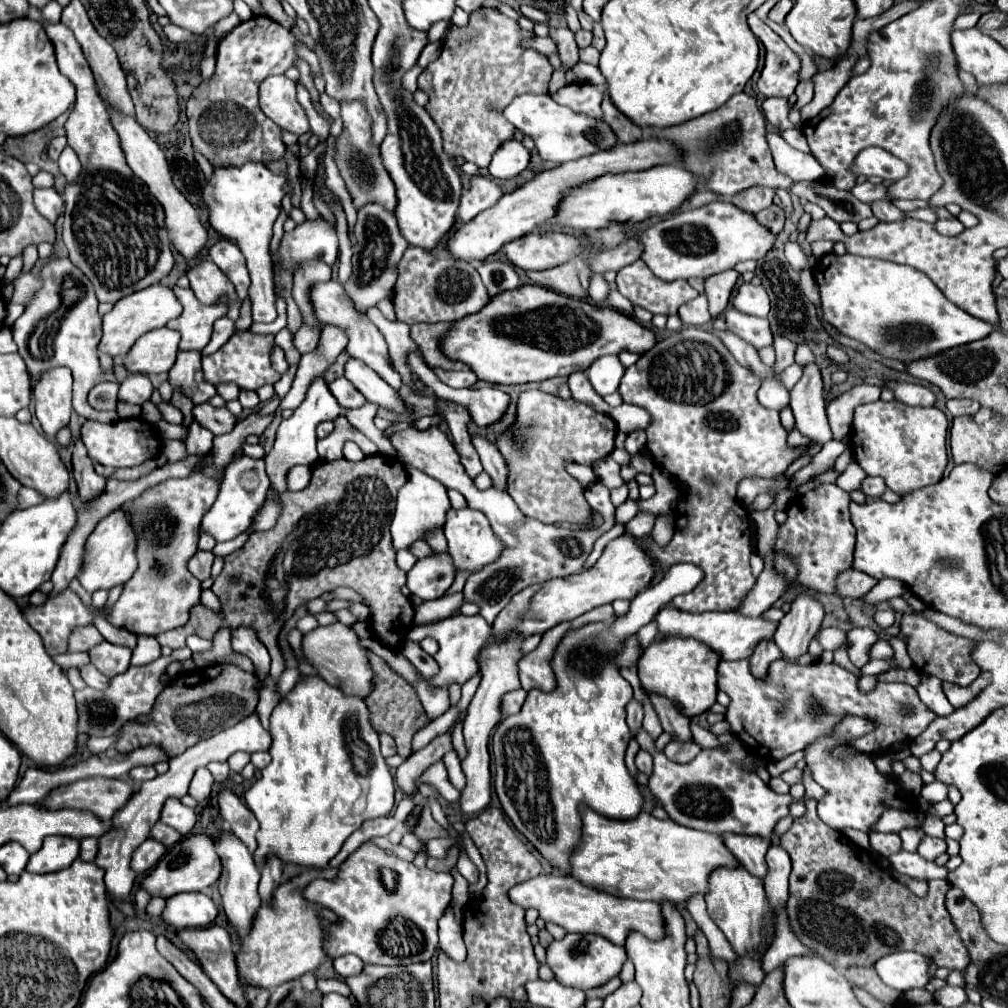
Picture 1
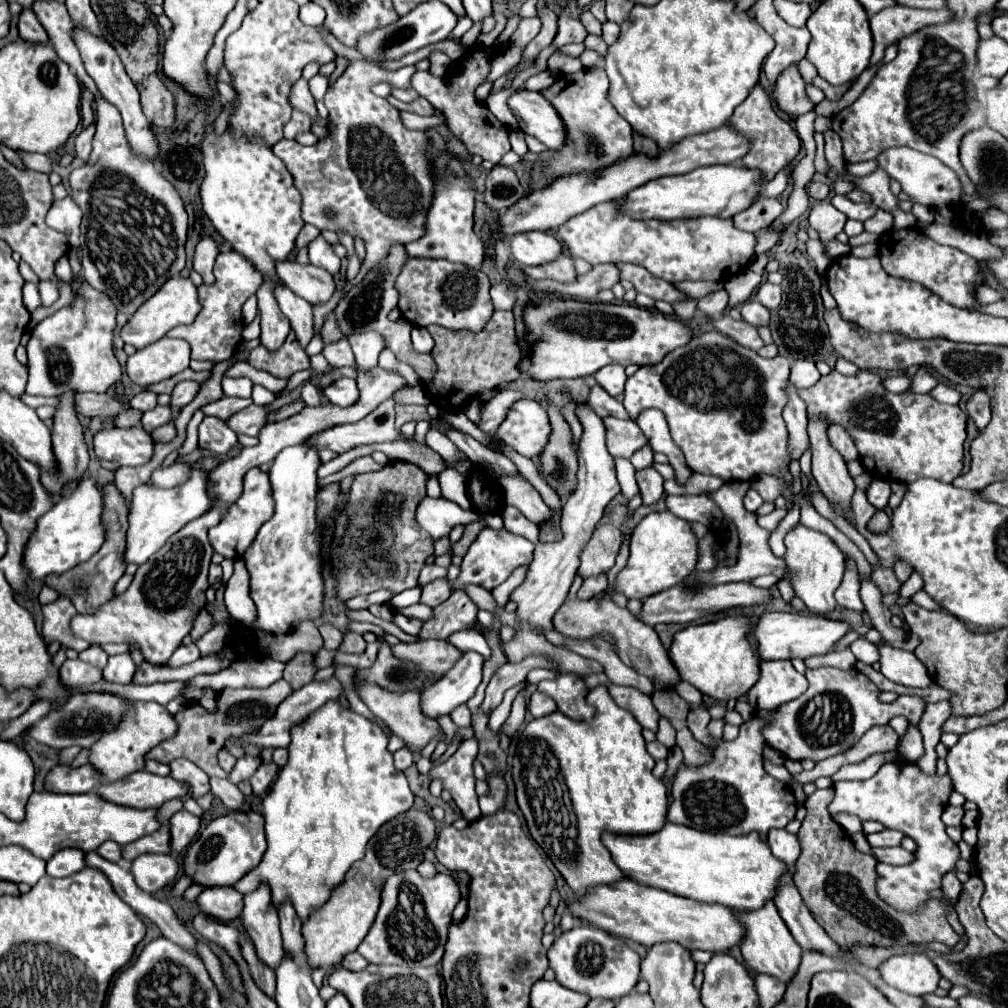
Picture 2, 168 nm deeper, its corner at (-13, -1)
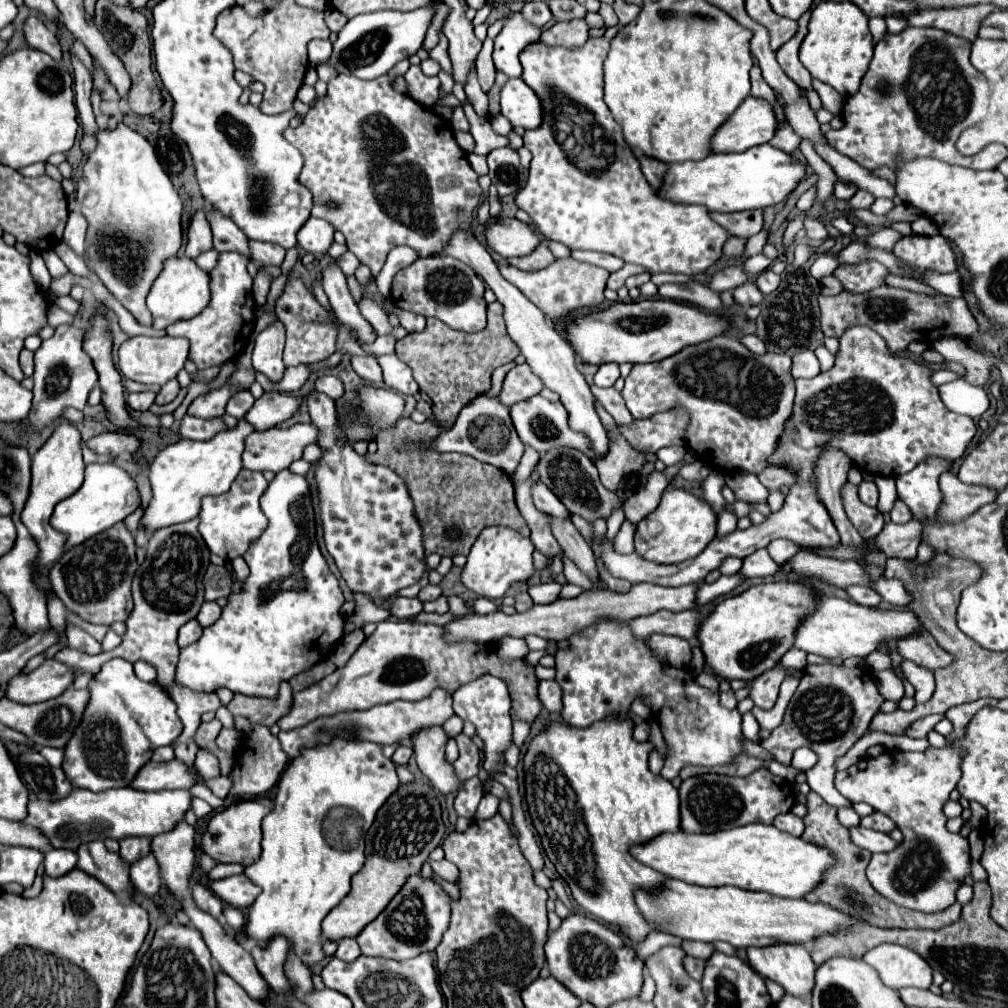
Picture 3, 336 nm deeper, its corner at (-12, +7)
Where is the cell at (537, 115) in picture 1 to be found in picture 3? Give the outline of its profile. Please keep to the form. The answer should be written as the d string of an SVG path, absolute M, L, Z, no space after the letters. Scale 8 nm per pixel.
M510 78L500 92L502 114L512 122L512 126L522 126L524 130L534 130L542 126L542 104L536 92L522 80Z

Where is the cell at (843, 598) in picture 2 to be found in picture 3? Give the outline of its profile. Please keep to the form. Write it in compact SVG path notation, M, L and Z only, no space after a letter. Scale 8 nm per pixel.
M854 584L854 586L848 586L846 588L846 592L848 592L848 596L854 600L854 602L858 602L860 606L876 606L876 604L880 604L880 596L878 596L878 592L874 592L872 588L866 588L866 586L858 586L858 584Z

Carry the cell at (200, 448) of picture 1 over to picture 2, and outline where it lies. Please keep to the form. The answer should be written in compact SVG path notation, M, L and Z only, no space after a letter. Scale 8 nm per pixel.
M205 416L199 424L199 448L211 452L229 452L237 444L237 434L219 418Z

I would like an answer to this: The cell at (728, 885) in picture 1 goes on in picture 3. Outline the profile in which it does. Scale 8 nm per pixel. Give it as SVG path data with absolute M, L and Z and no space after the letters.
M772 944L746 948L748 964L762 976L778 982L792 996L808 996L814 988L816 966L804 944Z

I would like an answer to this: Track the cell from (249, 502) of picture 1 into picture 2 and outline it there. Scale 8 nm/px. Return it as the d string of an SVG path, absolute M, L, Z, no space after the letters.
M251 468L243 478L243 492L241 496L227 508L223 514L223 520L209 530L209 542L217 554L223 558L237 560L243 556L243 552L253 542L257 530L271 518L273 514L273 500L271 500L271 482L265 472L259 468Z

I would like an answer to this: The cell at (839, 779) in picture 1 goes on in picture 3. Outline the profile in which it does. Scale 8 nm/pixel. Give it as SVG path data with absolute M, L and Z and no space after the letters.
M944 746L944 748L940 748L940 750L938 750L938 748L930 748L928 752L886 750L884 754L880 754L880 756L876 756L876 758L866 756L866 758L862 758L858 764L850 766L848 770L836 772L836 790L838 790L844 798L848 798L850 802L866 802L866 804L874 806L876 812L882 812L882 814L890 816L890 818L896 822L896 826L902 830L902 834L904 834L902 844L900 844L894 852L890 852L888 856L884 856L884 854L872 854L872 860L870 860L870 864L868 864L868 868L866 868L866 876L868 876L872 888L874 888L878 894L882 894L884 898L892 900L896 906L902 906L902 908L908 908L908 910L918 910L918 912L940 912L940 910L944 910L944 908L948 908L950 904L956 902L956 898L954 898L956 888L958 888L958 886L964 882L964 878L970 874L970 846L968 846L968 840L962 838L960 834L950 834L950 832L946 830L946 816L944 816L944 812L942 812L942 806L948 802L950 792L956 788L958 780L960 780L960 756L958 756L958 752L954 752L950 746Z

